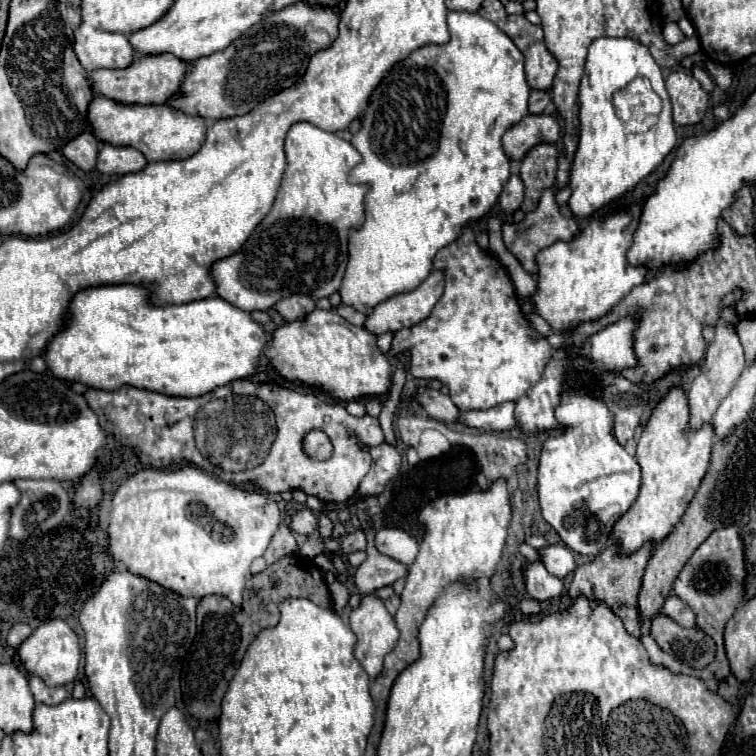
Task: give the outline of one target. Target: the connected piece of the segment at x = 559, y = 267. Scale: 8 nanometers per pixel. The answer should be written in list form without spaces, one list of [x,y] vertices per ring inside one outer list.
[[[636,203],[629,209],[603,218],[601,222],[597,218],[591,218],[589,224],[571,242],[559,240],[537,254],[539,276],[537,276],[537,292],[533,296],[533,302],[535,302],[535,310],[553,326],[553,330],[565,332],[567,328],[573,328],[581,322],[597,320],[605,316],[633,286],[639,286],[645,282],[647,268],[643,264],[633,266],[627,260],[627,252],[633,246],[633,234],[641,214],[642,203]]]

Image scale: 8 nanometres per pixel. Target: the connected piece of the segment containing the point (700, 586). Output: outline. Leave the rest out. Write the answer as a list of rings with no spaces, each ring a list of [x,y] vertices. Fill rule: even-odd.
[[[725,526],[721,530],[715,530],[689,558],[689,562],[685,564],[685,568],[681,570],[681,574],[677,576],[677,580],[673,584],[673,592],[693,608],[693,612],[697,614],[697,626],[701,630],[705,630],[715,640],[717,656],[703,670],[691,670],[691,668],[683,666],[681,662],[675,662],[673,656],[669,656],[667,652],[661,652],[661,648],[653,640],[653,636],[645,634],[645,636],[641,636],[641,642],[645,644],[651,662],[663,664],[663,666],[671,668],[673,672],[695,674],[703,680],[725,680],[731,674],[731,666],[729,666],[729,660],[723,650],[723,628],[725,628],[727,620],[735,614],[735,610],[743,604],[741,592],[745,592],[745,576],[747,576],[747,572],[745,572],[745,544],[741,540],[739,528]]]

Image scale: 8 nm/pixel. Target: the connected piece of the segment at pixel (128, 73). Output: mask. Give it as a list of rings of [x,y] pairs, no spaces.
[[[171,54],[159,56],[137,56],[135,62],[127,68],[101,68],[89,74],[91,88],[99,96],[109,96],[109,100],[117,100],[121,104],[163,104],[171,94],[175,94],[181,86],[181,80],[187,72],[187,64],[177,60]]]

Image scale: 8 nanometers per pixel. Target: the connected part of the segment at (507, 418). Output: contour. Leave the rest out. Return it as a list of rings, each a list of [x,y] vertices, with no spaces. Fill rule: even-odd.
[[[513,402],[499,404],[489,410],[461,410],[461,420],[457,420],[463,426],[485,430],[485,432],[501,432],[511,430],[517,422],[513,416]]]

